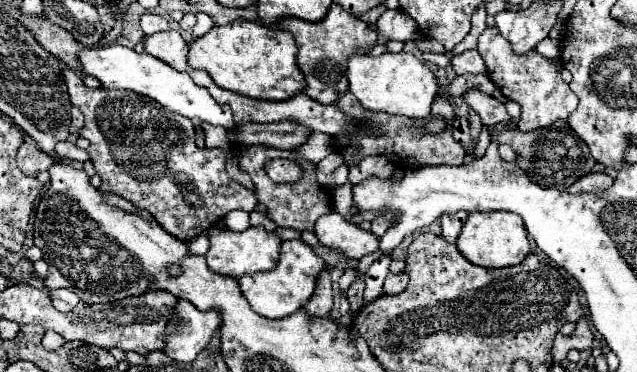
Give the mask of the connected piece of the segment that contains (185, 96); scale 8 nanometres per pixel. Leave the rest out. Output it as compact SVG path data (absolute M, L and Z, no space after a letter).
M112 44L112 46L98 48L98 50L86 48L78 54L78 58L84 66L84 72L98 78L104 88L124 88L124 90L132 90L136 94L144 94L144 96L156 100L158 104L162 104L168 112L182 114L190 120L200 120L200 122L208 122L208 124L224 126L224 128L234 126L234 114L232 114L230 106L218 104L204 86L196 86L192 82L188 72L178 72L172 66L168 66L166 62L162 62L146 52L136 54L128 46Z

